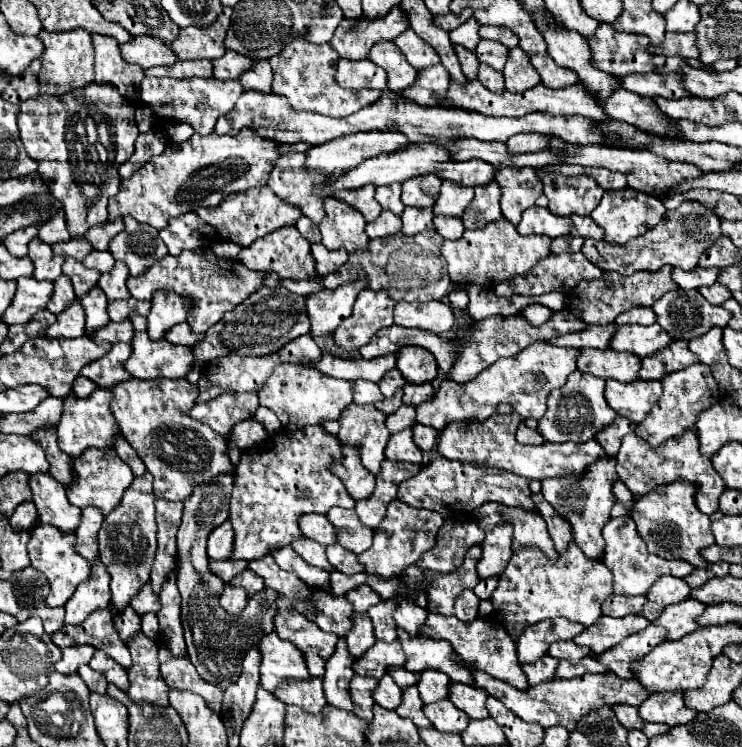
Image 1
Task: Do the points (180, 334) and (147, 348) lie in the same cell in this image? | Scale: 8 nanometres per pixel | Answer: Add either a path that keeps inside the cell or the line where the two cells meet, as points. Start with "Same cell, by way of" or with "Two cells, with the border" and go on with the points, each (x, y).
Two cells, with the border (164, 338), (173, 345), (192, 348)

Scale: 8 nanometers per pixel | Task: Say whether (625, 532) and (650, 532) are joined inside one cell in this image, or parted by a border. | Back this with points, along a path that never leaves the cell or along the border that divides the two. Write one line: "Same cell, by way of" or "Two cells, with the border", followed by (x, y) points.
Two cells, with the border (630, 515), (632, 522), (635, 522), (640, 540), (643, 540), (649, 553), (663, 559), (682, 559), (684, 562), (690, 563), (694, 568)

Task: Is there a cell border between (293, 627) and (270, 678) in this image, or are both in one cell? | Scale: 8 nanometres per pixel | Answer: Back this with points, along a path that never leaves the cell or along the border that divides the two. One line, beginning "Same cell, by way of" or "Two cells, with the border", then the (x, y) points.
Two cells, with the border (274, 632), (281, 639), (293, 643), (299, 649), (300, 654), (303, 654), (310, 676)

